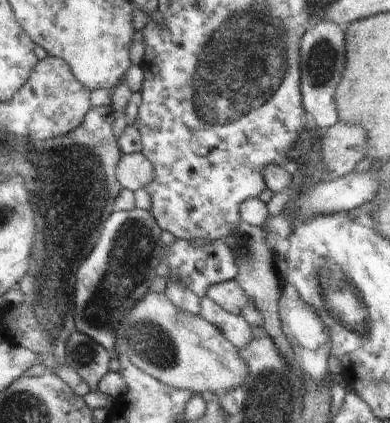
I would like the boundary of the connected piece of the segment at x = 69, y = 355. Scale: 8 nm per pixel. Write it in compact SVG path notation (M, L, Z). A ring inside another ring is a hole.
M74 331L66 341L65 363L72 366L91 390L110 372L108 351L82 332Z

